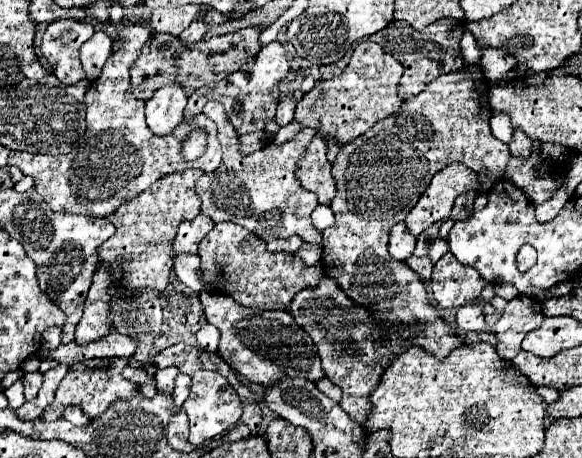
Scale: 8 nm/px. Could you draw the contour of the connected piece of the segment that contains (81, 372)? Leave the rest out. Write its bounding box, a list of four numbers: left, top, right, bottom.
[43,358,139,420]

